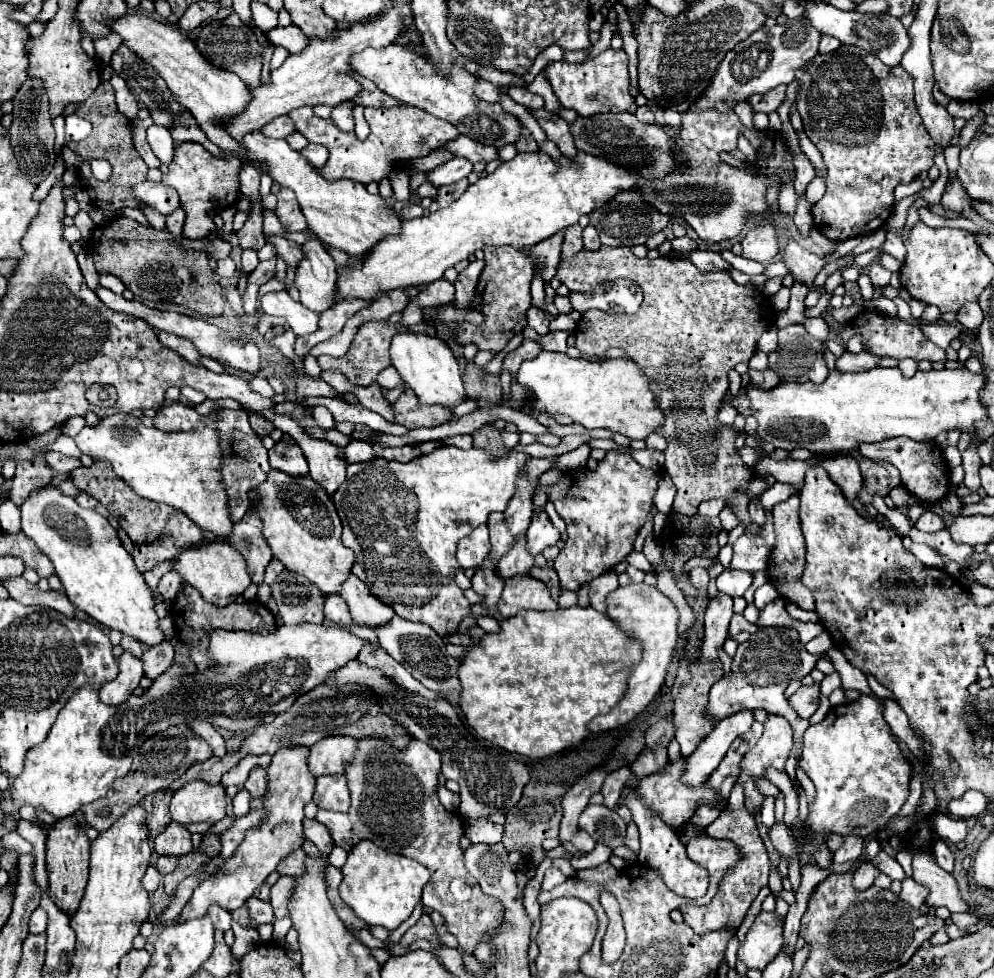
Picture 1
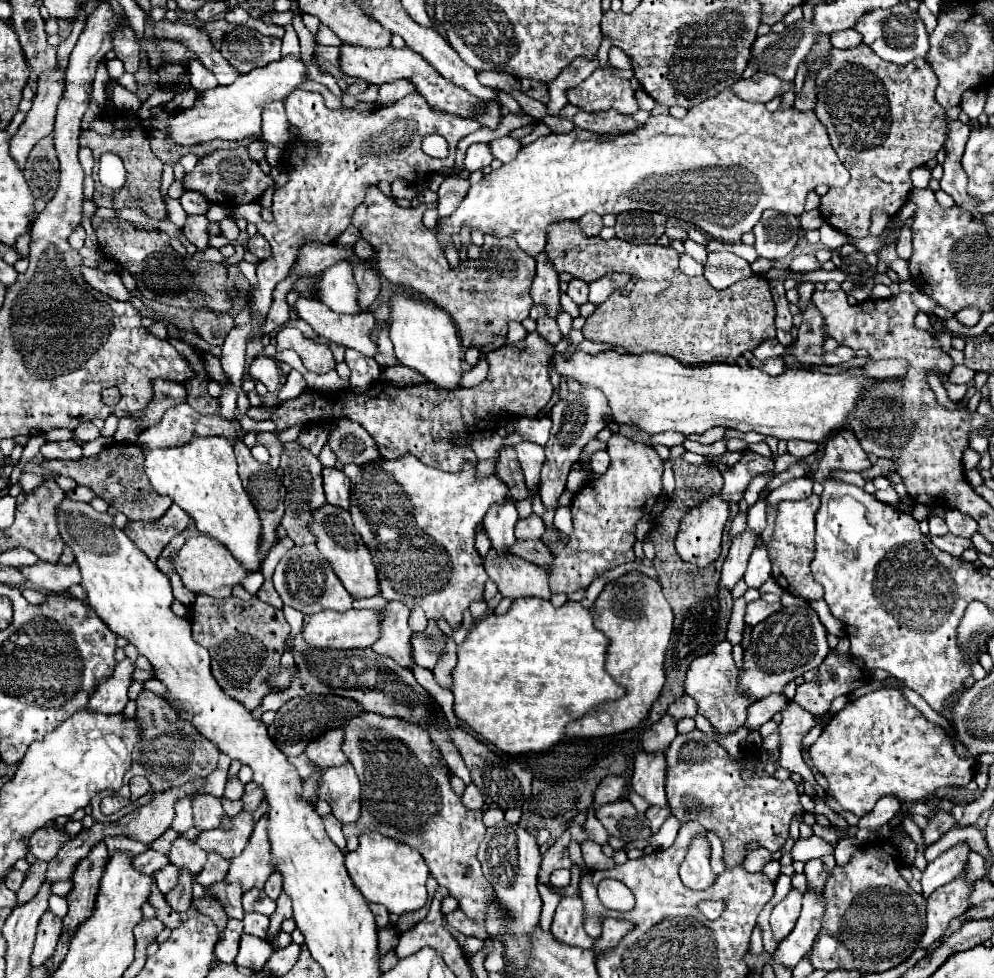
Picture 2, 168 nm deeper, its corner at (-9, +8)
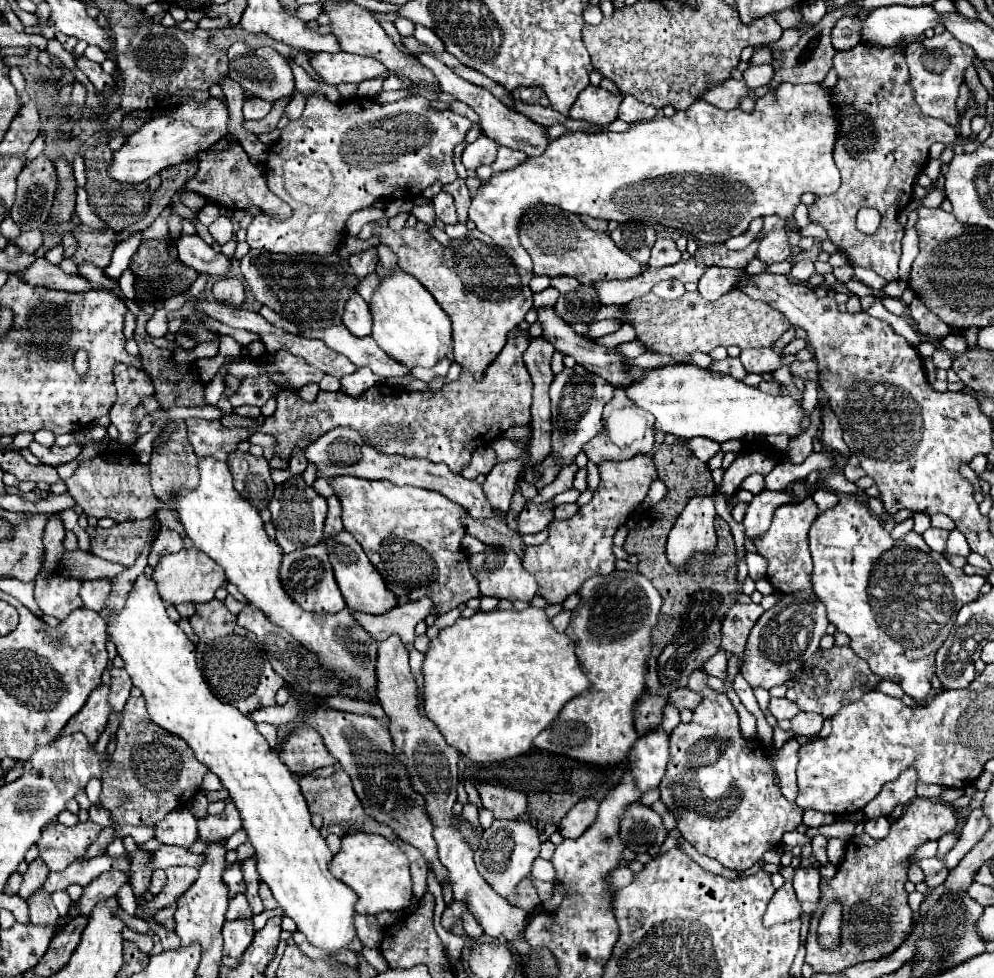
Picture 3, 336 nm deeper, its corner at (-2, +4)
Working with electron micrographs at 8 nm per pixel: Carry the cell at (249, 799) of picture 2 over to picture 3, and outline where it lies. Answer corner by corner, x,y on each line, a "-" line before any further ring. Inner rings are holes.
227,803
225,809
215,817
207,815
199,819
199,841
213,843
217,839
229,839
235,831
241,829
241,817
233,803

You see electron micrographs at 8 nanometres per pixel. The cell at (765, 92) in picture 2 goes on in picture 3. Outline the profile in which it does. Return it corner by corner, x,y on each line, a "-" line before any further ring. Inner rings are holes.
727,79
723,83
717,83
713,87
707,87
699,99
719,107
719,109
735,109
739,107
739,99
747,97
751,91
747,89
745,81

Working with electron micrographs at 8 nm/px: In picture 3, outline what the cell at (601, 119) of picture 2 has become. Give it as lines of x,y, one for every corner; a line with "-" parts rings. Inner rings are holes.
513,99
513,103
515,103
515,111
523,113
525,117
529,117
531,121
535,121
535,123
539,123
539,125
543,125
543,127
551,127
551,125
555,125
555,123
567,127
569,131
583,131
583,129
587,129
587,127
593,127
593,125
587,123
587,121
573,121
573,119
561,115
561,113
555,113
551,107
529,105
529,103
523,103
523,101
519,101
519,99

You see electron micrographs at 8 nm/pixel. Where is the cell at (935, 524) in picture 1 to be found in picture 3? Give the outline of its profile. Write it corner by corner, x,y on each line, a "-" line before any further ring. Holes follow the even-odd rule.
931,527
931,529
927,529
927,531
923,533
925,543
927,543
933,551
937,551
937,553
945,553
947,537
949,537
947,531
943,531
943,529
935,529
935,527

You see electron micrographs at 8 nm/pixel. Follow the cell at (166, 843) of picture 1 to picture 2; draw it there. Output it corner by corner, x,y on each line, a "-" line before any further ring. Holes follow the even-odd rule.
178,837
174,841
174,845
170,847
170,861
176,867
184,867
188,871
192,871
194,875
202,871
204,863
206,863
206,853
202,853
202,849
198,849
198,845
194,845
194,839
186,839
186,837

